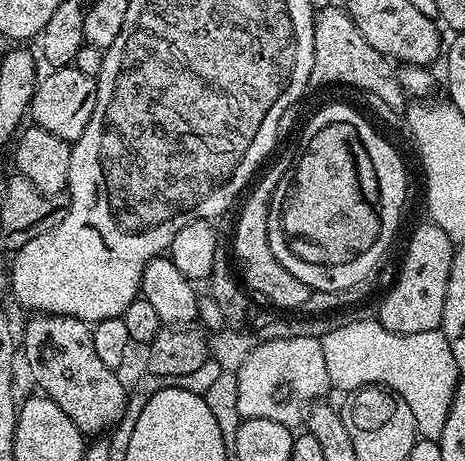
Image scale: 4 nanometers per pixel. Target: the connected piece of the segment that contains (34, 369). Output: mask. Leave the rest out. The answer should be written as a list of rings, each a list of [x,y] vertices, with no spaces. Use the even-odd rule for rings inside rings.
[[[36,313],[22,331],[22,359],[28,362],[28,371],[39,390],[74,421],[81,433],[115,428],[129,410],[124,383],[111,367],[102,365],[94,353],[92,327],[69,315]]]

